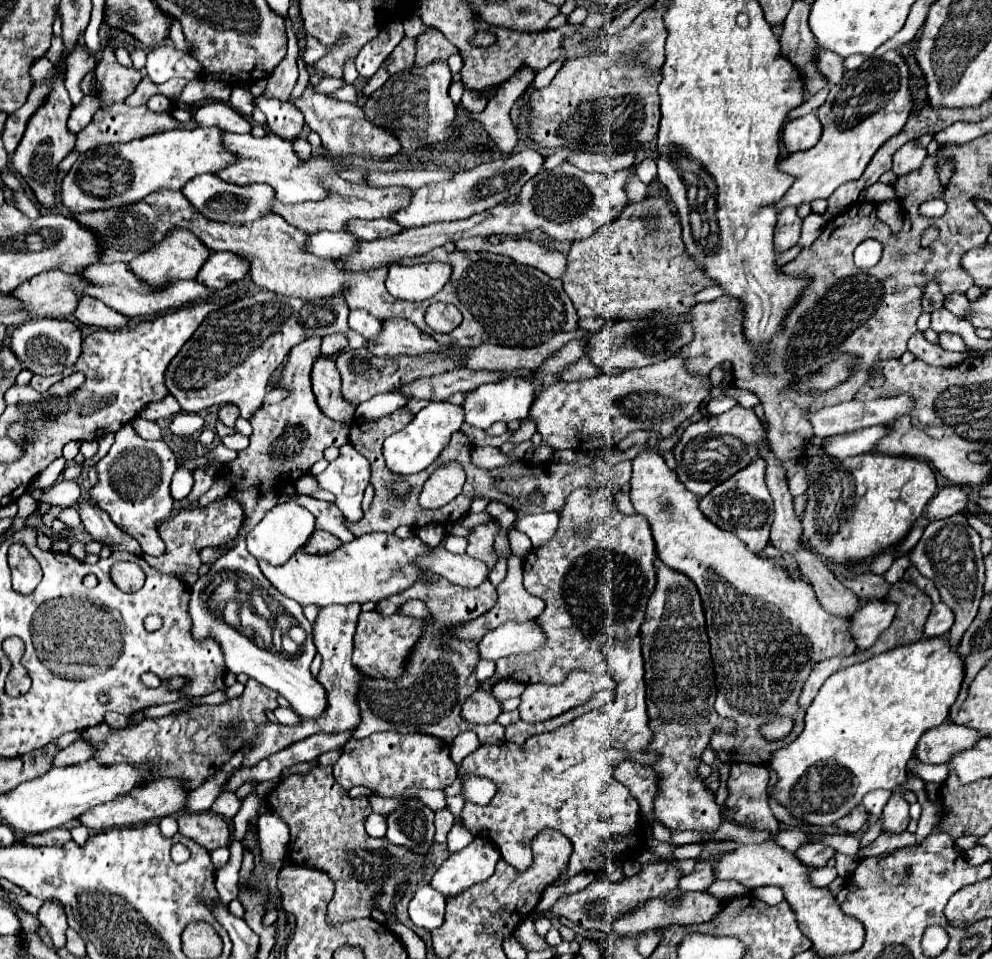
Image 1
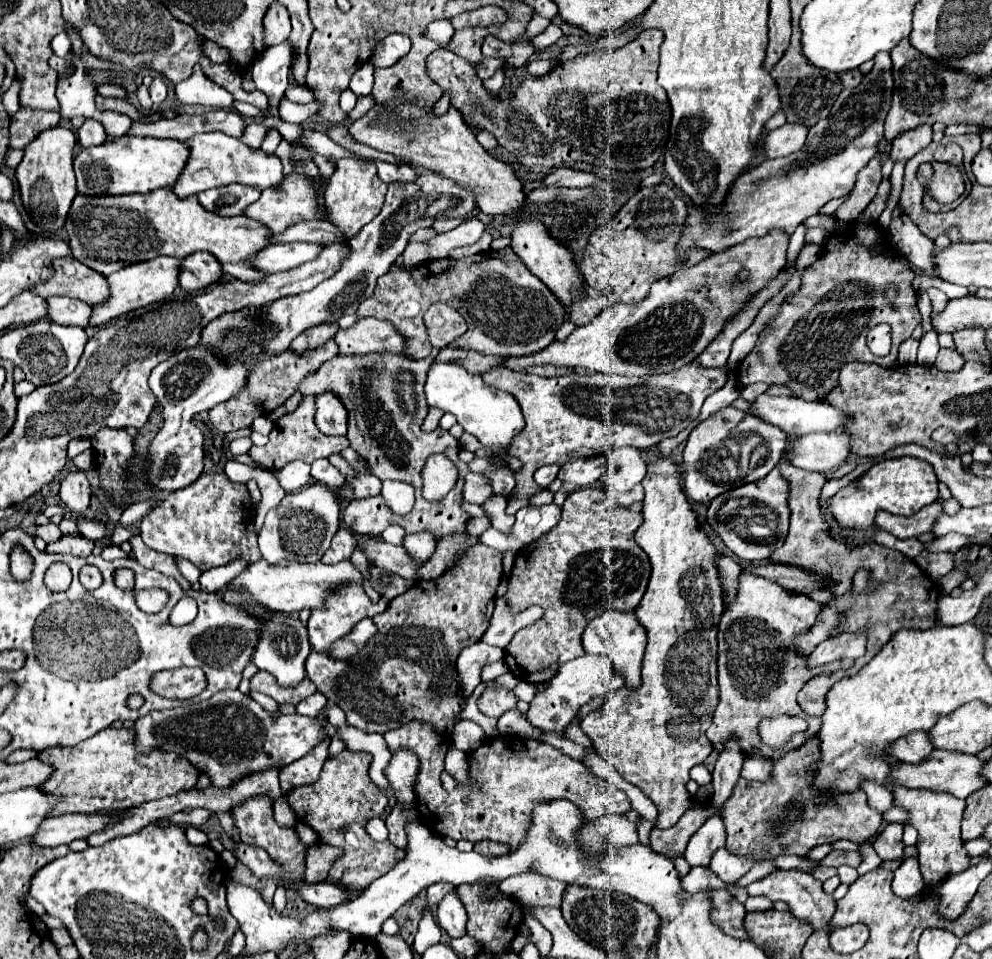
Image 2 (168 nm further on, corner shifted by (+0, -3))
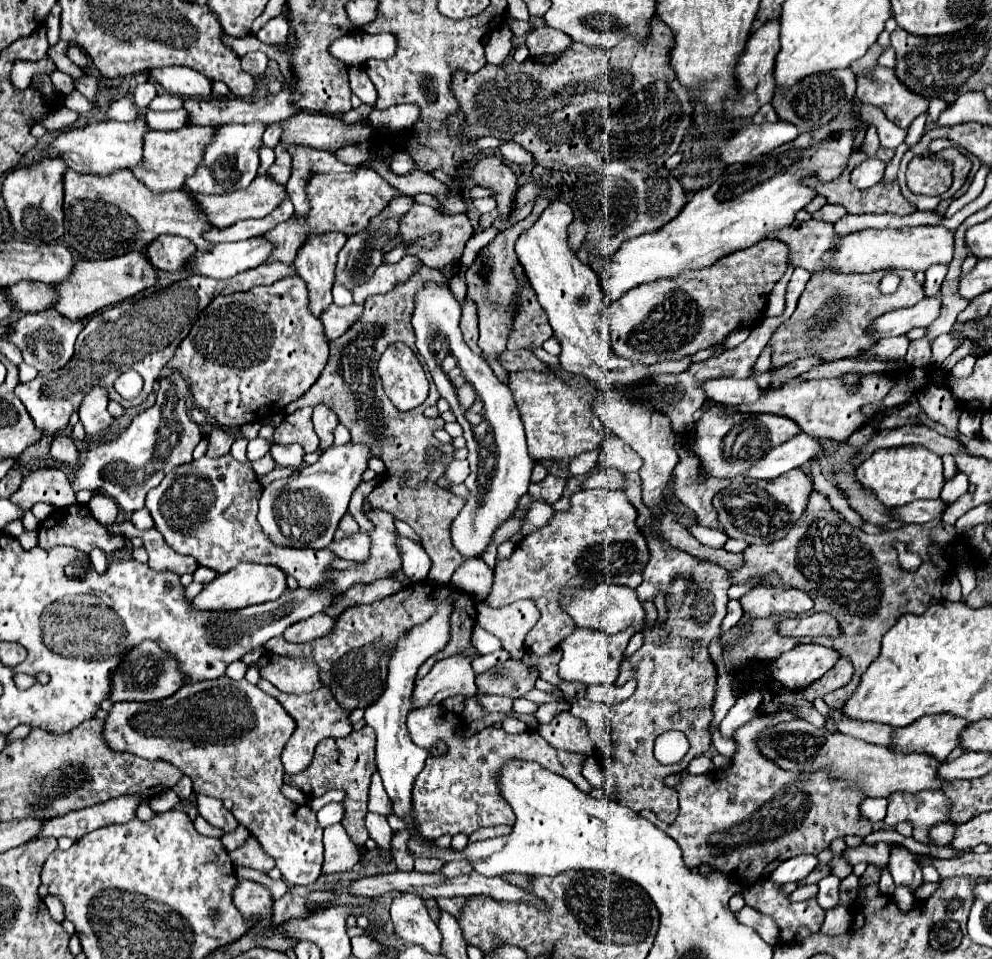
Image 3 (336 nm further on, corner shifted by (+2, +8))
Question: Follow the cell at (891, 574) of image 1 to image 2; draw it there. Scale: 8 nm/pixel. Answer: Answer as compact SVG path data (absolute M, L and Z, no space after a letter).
M947 533L945 537L937 537L937 541L933 545L925 545L925 549L937 553L937 551L959 551L961 547L967 545L967 537L959 535L959 533Z

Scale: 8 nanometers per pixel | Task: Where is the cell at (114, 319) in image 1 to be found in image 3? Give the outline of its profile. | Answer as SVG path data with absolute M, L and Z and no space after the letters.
M43 282L17 284L13 288L5 288L5 292L9 292L9 298L15 304L15 312L23 314L53 308L53 304L59 300L59 292L51 284Z

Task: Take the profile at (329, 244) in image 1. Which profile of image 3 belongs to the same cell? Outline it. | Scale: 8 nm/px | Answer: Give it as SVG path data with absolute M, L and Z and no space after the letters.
M261 236L233 244L217 244L211 252L197 254L195 258L191 258L185 268L201 276L229 278L265 264L273 250L275 246Z

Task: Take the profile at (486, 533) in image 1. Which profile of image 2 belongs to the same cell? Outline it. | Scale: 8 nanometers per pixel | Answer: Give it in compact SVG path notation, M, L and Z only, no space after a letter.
M479 543L455 569L431 581L417 581L409 591L395 597L383 613L375 615L373 623L377 627L377 635L367 641L359 655L343 661L345 665L339 665L341 661L313 651L305 663L307 677L329 701L335 701L345 711L347 723L357 729L383 735L409 721L427 721L437 729L437 733L449 737L453 733L453 725L457 723L455 715L463 707L461 703L455 703L455 699L459 699L455 659L465 647L477 643L489 627L495 589L503 577L501 559L501 551Z

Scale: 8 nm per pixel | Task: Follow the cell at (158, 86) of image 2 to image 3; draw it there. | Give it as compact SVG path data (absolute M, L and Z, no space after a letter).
M147 80L147 82L143 82L143 84L139 84L139 86L135 88L133 98L135 98L135 104L137 104L139 108L147 108L147 104L155 98L155 94L157 94L155 82L153 82L153 80Z

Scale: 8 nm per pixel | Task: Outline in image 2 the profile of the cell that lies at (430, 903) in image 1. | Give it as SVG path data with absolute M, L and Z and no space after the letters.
M435 883L435 885L431 885L431 887L427 889L427 905L429 905L431 909L435 909L437 903L439 903L447 893L451 893L453 889L455 889L453 883Z

